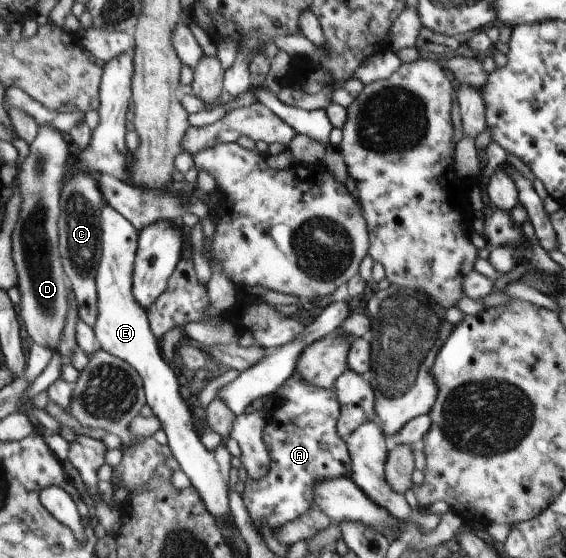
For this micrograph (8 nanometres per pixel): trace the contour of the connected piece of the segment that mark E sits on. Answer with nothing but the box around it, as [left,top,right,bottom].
[94,207,235,542]

